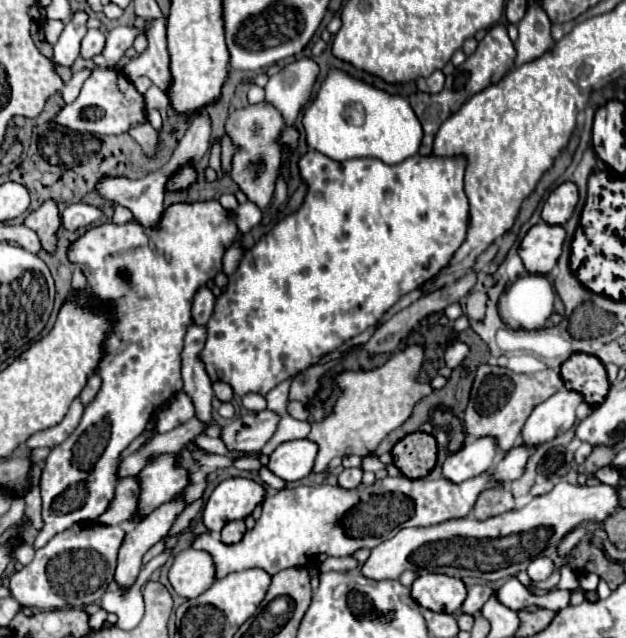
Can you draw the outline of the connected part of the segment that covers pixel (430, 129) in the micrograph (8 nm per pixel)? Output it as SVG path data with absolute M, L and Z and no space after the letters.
M496 24L492 26L486 36L478 42L478 48L472 56L466 58L464 64L460 64L452 76L446 78L446 84L444 84L444 90L438 92L438 94L426 94L426 92L414 92L410 96L410 104L412 108L416 110L416 116L420 118L422 122L422 128L424 128L424 140L422 140L422 146L420 146L420 154L422 156L428 156L432 152L432 144L434 144L434 136L440 128L440 124L452 116L454 112L460 110L460 106L470 100L470 96L478 94L482 88L498 82L510 68L512 68L512 60L516 58L516 48L508 36L508 30L506 26L502 24Z

